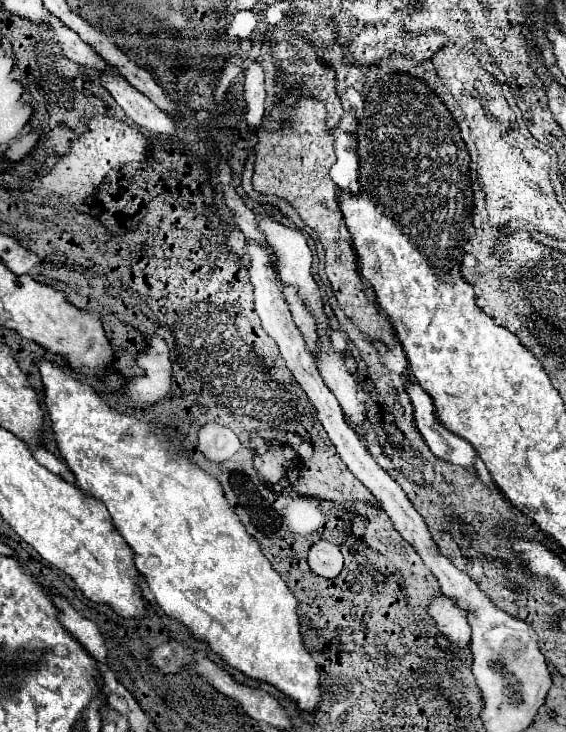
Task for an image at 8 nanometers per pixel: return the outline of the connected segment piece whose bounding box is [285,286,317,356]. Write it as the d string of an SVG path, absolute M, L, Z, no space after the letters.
M285 286L285 300L291 308L291 314L293 314L293 320L297 324L297 328L301 330L305 342L307 342L307 348L311 350L311 354L315 356L315 326L313 326L313 318L307 316L305 308L303 308L303 302L297 298L297 292L289 286Z

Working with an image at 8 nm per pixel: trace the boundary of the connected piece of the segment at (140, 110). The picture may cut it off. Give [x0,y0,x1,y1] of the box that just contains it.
[101,74,177,136]

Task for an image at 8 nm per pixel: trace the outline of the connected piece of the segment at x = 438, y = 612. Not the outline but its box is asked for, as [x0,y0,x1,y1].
[429,598,471,648]

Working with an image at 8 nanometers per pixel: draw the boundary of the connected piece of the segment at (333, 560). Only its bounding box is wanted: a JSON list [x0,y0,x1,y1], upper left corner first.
[309,540,343,576]

